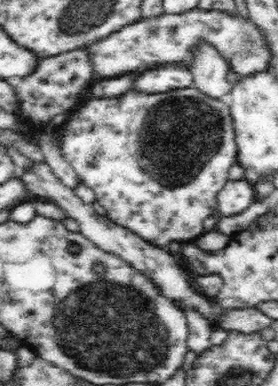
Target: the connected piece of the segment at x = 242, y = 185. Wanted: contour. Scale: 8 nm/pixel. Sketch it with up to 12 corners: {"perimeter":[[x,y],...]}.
{"perimeter":[[229,180],[219,187],[220,216],[243,211],[254,201],[252,183]]}

